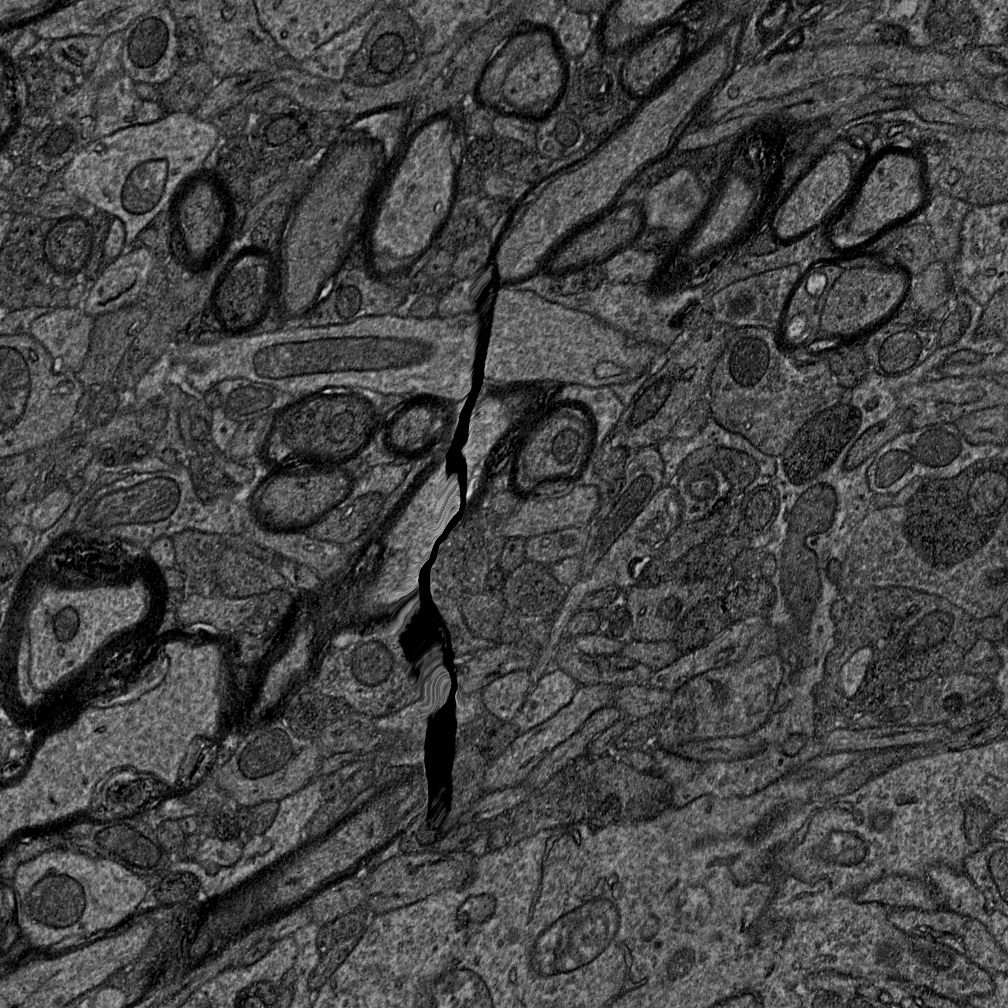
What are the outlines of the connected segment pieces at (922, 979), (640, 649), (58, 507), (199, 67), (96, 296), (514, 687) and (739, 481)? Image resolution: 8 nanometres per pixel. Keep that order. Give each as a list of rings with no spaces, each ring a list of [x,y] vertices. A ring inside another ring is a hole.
[[[907,935],[902,944],[884,944],[880,957],[897,972],[899,978],[958,1003],[966,1003],[966,999],[972,995],[986,995],[994,990],[992,976],[986,970],[953,948],[921,936]]]
[[[672,641],[623,643],[620,656],[649,667],[653,672],[664,669],[681,657],[681,652]]]
[[[65,482],[59,485],[35,505],[30,514],[30,527],[36,532],[51,527],[67,510],[72,496]]]
[[[203,59],[181,65],[171,78],[157,86],[158,101],[166,113],[194,113],[216,81]]]
[[[133,246],[133,249],[128,254],[121,254],[116,259],[110,261],[99,279],[95,283],[90,283],[90,288],[82,295],[82,310],[87,315],[96,318],[103,313],[111,312],[121,307],[136,303],[138,301],[139,293],[142,287],[146,284],[151,270],[157,264],[165,263],[158,263],[148,248]]]
[[[516,671],[496,679],[480,695],[486,710],[503,722],[510,722],[534,686],[528,671]]]
[[[719,447],[711,459],[731,484],[730,496],[738,496],[755,479],[757,462],[750,455],[731,448]]]

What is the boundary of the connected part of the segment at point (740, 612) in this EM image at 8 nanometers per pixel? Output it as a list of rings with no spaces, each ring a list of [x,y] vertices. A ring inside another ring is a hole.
[[[750,578],[737,585],[722,600],[730,623],[756,616],[766,618],[776,601],[769,579]]]

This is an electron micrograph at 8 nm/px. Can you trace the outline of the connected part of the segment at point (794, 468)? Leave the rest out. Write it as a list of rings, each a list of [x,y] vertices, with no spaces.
[[[837,404],[808,421],[782,454],[785,471],[793,483],[804,483],[827,469],[842,448],[854,436],[860,424],[860,412],[850,404]]]

